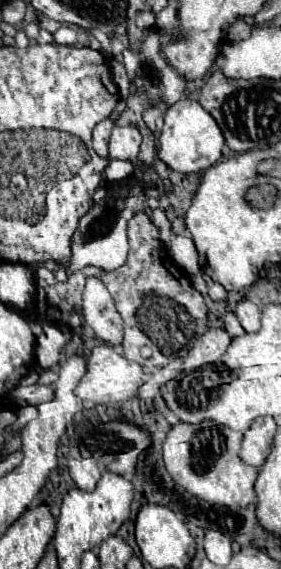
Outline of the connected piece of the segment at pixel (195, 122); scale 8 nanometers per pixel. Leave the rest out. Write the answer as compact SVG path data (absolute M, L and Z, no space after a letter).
M182 99L170 105L164 113L164 127L158 137L160 159L170 167L183 174L196 173L212 167L222 157L224 135L214 121L214 117L202 109L198 101Z

